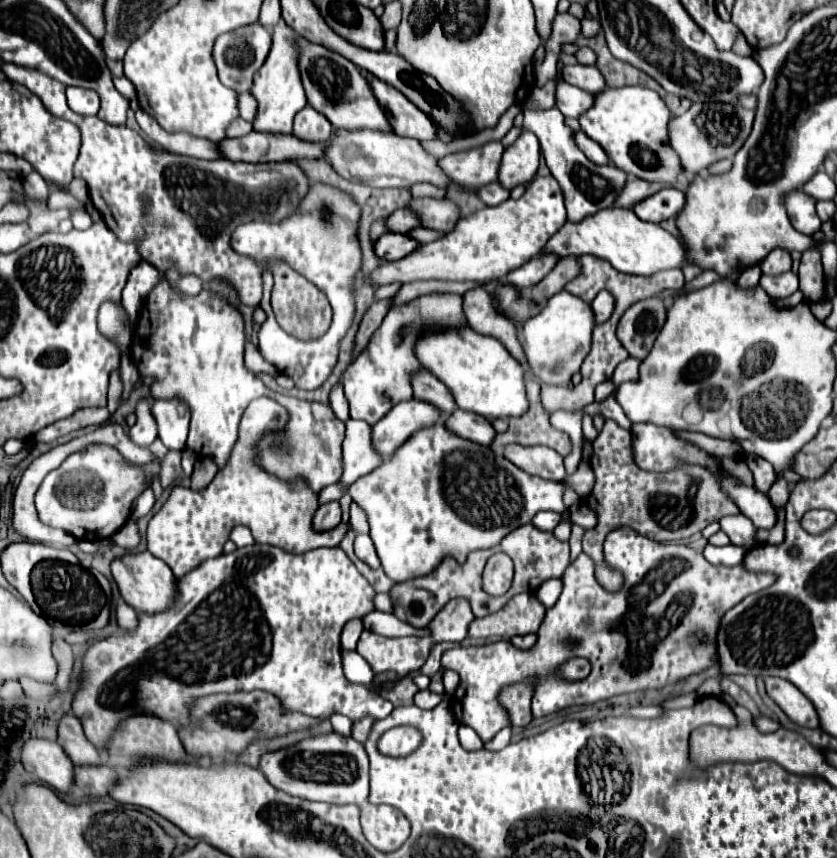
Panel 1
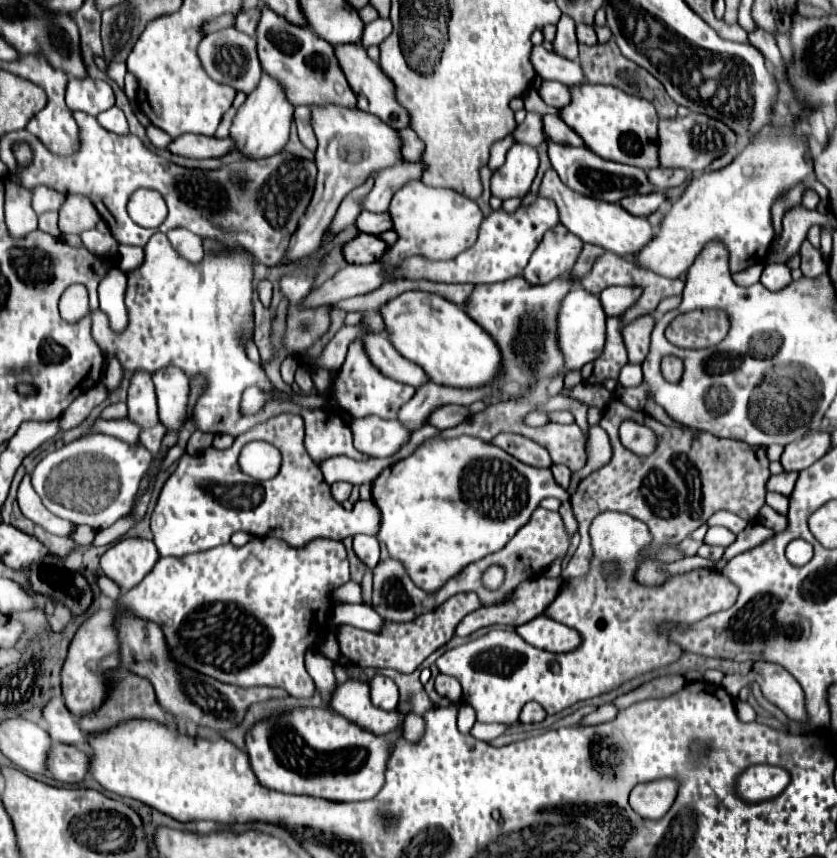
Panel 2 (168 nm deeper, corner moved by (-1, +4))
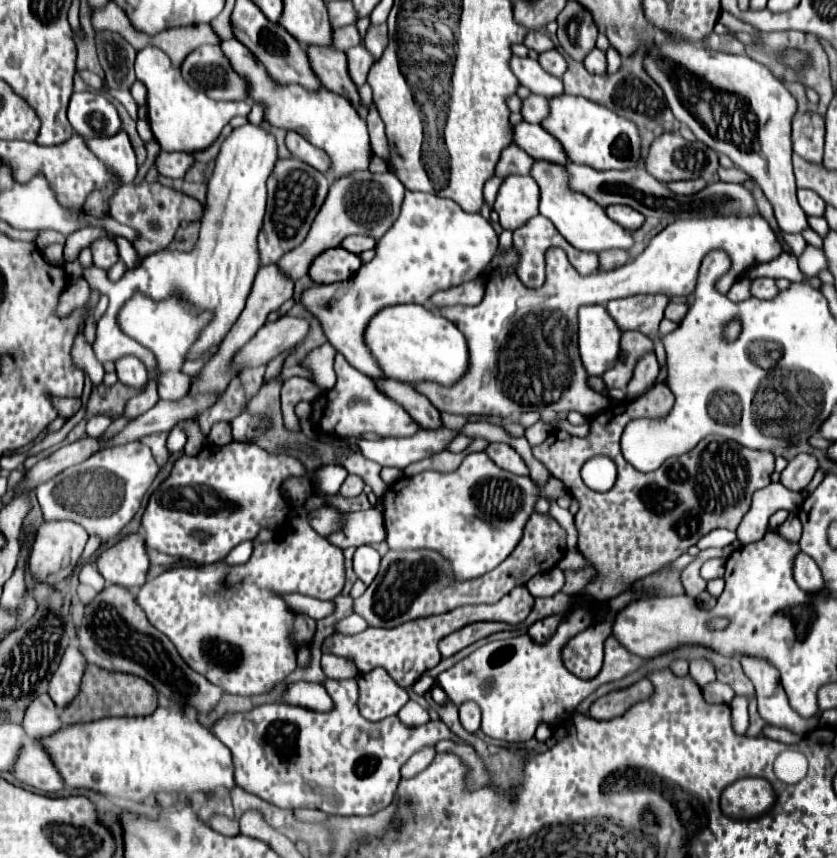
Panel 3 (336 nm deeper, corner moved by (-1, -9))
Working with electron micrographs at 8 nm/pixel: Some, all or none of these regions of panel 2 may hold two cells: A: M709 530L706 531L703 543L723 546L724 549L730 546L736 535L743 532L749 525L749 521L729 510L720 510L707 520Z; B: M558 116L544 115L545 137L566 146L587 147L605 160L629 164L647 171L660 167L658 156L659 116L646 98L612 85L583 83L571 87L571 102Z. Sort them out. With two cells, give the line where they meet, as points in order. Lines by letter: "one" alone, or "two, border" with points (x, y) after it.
A: two, border (709, 527), (719, 525), (737, 534)
B: two, border (558, 117), (578, 134), (585, 146)

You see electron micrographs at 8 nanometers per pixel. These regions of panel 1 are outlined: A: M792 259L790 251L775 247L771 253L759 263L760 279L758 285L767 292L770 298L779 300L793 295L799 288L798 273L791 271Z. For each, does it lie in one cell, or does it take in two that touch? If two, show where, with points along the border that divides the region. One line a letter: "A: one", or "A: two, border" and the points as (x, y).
A: two, border (790, 271), (787, 270), (775, 275), (761, 274)

